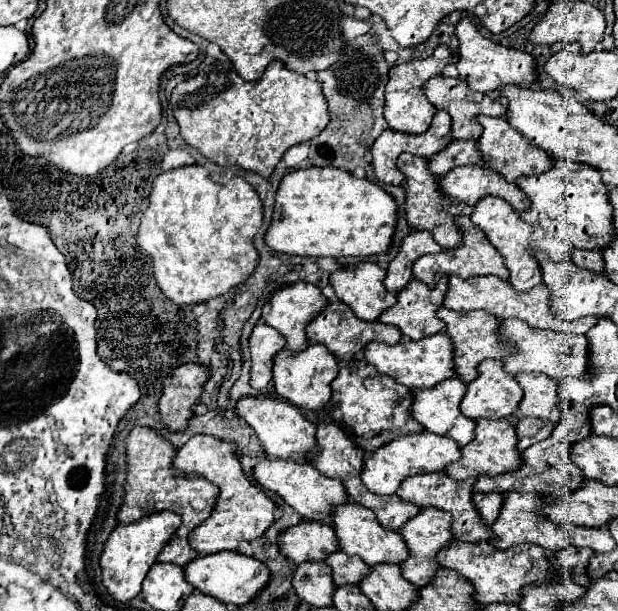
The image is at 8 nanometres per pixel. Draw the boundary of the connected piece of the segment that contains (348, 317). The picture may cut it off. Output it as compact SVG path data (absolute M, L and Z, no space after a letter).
M330 302L306 328L306 334L308 334L308 340L312 344L322 344L326 346L334 356L336 360L354 360L354 356L366 348L366 344L370 342L384 342L384 344L398 344L402 340L402 332L400 328L394 328L394 326L388 326L388 324L382 324L382 322L364 322L360 318L354 316L354 312L342 304L342 302Z

